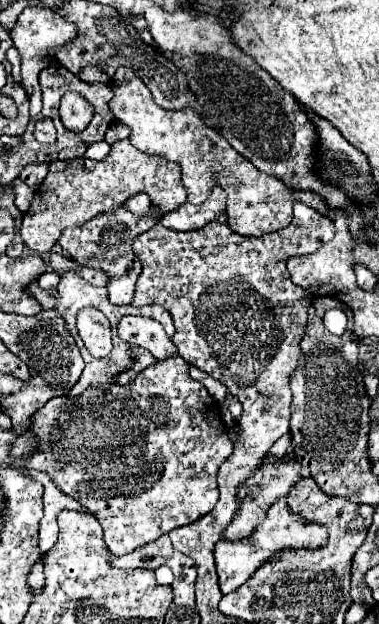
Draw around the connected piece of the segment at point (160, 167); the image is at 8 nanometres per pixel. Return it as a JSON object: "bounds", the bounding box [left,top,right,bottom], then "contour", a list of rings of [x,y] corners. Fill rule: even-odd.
{"bounds":[19,138,187,252],"contour":[[[127,138],[115,142],[109,156],[101,162],[87,158],[51,162],[49,174],[31,202],[29,216],[23,216],[19,232],[33,252],[49,252],[65,228],[81,226],[103,210],[123,206],[125,200],[137,192],[147,192],[151,202],[163,212],[171,212],[187,200],[187,192],[181,184],[181,168],[165,158],[139,152]]]}

